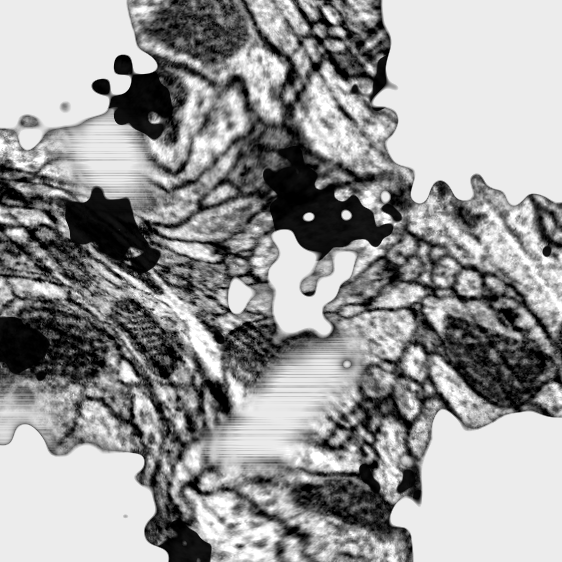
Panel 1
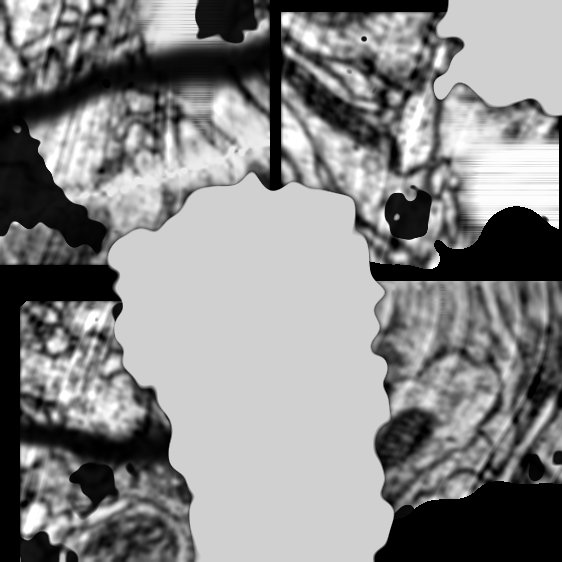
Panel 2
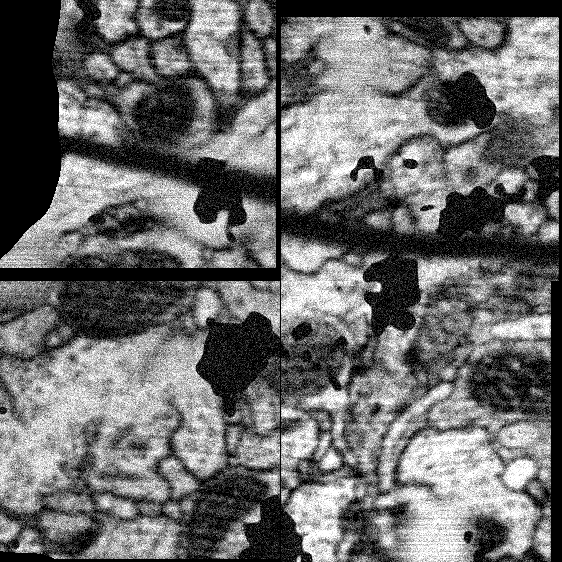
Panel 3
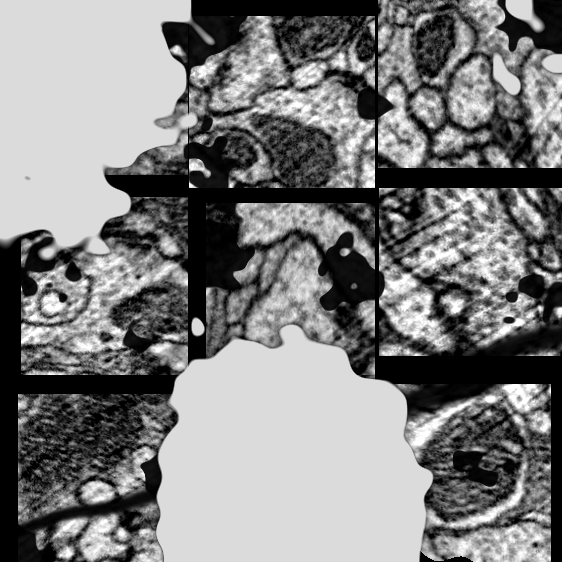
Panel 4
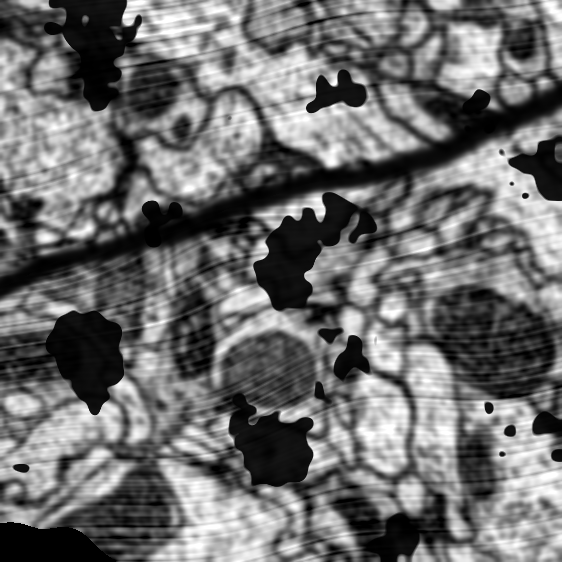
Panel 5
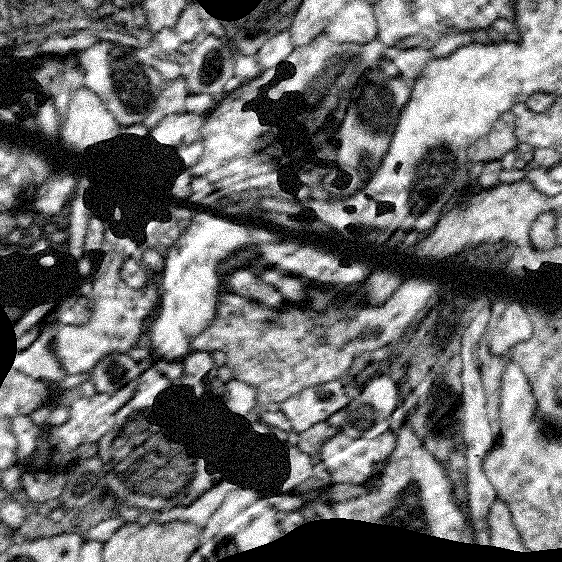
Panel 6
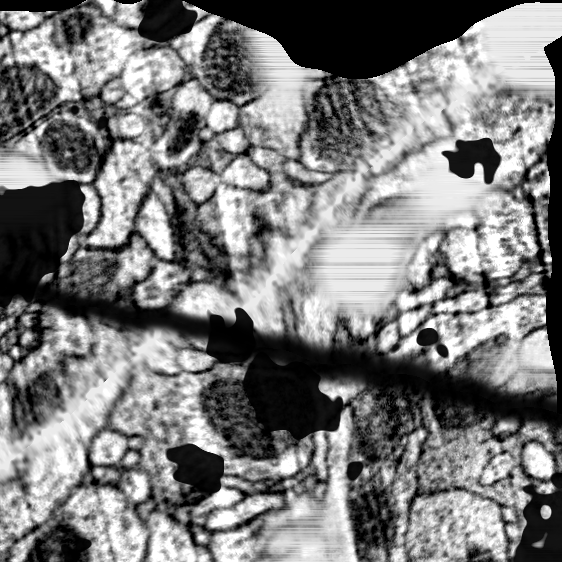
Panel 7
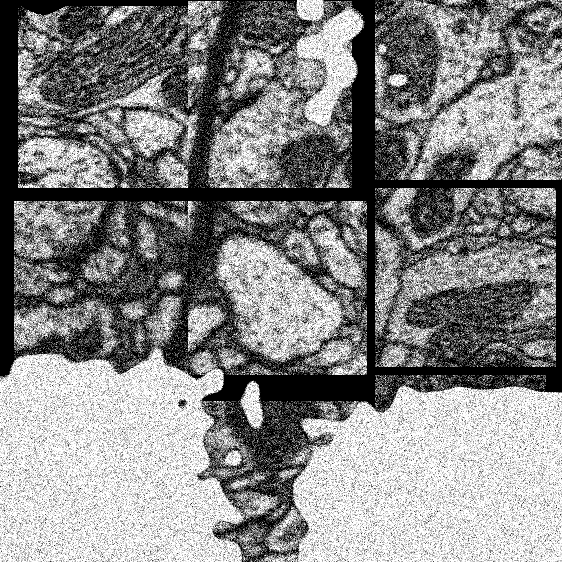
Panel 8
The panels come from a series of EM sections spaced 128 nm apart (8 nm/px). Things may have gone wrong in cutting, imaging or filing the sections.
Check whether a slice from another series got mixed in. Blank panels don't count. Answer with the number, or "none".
none

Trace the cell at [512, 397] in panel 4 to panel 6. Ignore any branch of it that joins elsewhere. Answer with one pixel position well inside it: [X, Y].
[91, 417]

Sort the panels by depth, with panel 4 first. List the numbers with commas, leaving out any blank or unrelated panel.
4, 6, 8, 7, 2, 1, 3, 5

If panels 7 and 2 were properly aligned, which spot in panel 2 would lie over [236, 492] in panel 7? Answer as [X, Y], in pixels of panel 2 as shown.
[342, 73]

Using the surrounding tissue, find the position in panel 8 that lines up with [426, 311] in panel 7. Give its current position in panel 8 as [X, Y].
[482, 235]

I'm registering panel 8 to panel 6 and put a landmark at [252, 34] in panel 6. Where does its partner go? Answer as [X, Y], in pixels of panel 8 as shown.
[247, 40]

